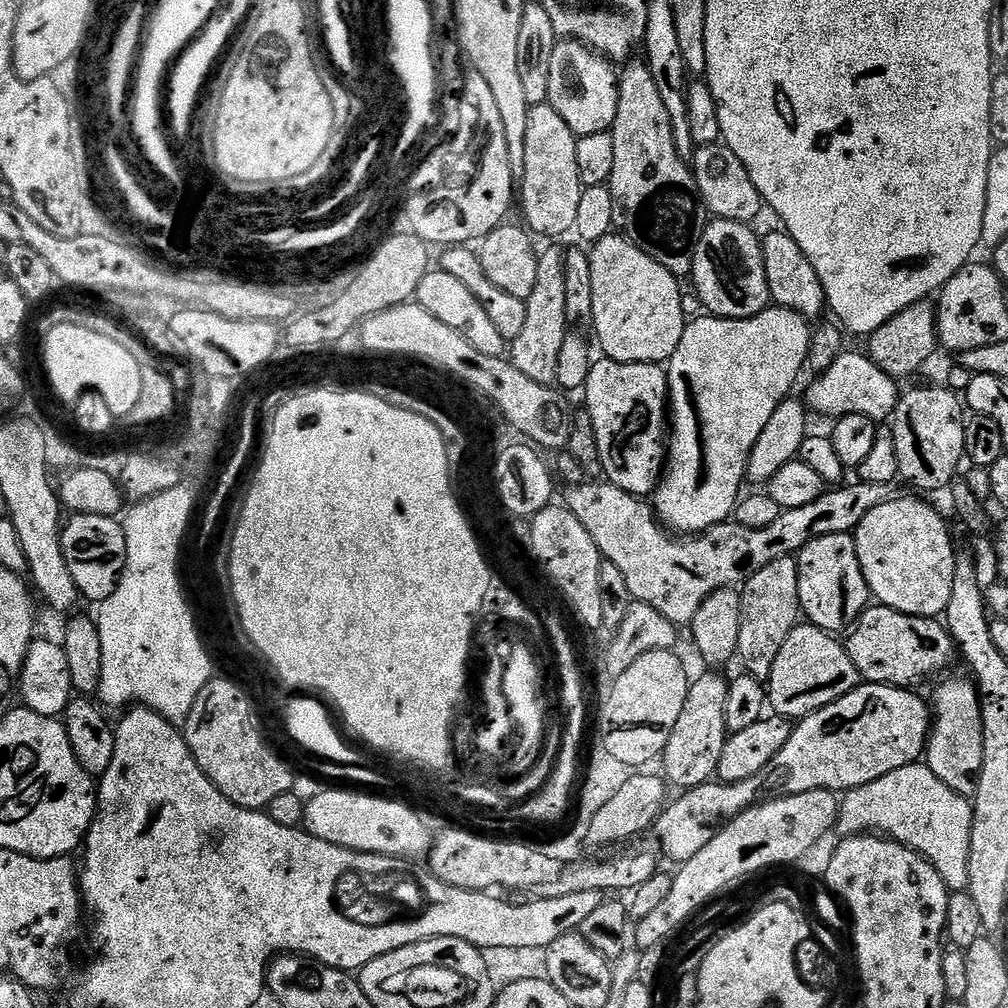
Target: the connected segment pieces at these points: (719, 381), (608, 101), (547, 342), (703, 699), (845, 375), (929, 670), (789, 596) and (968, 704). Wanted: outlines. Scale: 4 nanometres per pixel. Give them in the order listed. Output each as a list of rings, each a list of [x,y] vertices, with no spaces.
[[[770,306],[762,314],[758,314],[754,318],[746,318],[745,320],[727,320],[721,316],[714,316],[711,314],[700,314],[697,320],[689,319],[684,326],[684,333],[682,334],[682,342],[678,342],[678,350],[674,350],[672,359],[667,361],[666,371],[668,374],[668,410],[670,413],[670,439],[666,444],[666,467],[660,477],[659,484],[656,485],[656,490],[654,493],[654,511],[661,524],[667,526],[673,533],[676,534],[695,534],[697,532],[704,532],[707,528],[712,528],[716,524],[725,523],[735,513],[736,511],[736,501],[740,499],[742,495],[742,489],[740,487],[746,484],[746,477],[748,475],[748,463],[751,460],[751,452],[754,450],[755,443],[758,442],[758,438],[761,437],[762,432],[766,429],[766,424],[774,415],[774,410],[777,410],[779,404],[791,397],[794,390],[792,387],[796,384],[796,379],[800,376],[800,371],[804,372],[807,362],[808,362],[808,351],[810,350],[811,338],[813,329],[810,327],[810,320],[804,317],[800,313],[796,313],[792,309],[786,309],[777,306]]]
[[[561,39],[554,46],[554,54],[550,57],[548,103],[562,114],[562,122],[566,122],[578,138],[611,129],[618,110],[618,72],[611,67],[615,68],[600,53],[577,40]]]
[[[556,248],[541,251],[538,256],[538,279],[534,282],[534,294],[530,294],[526,306],[526,323],[522,334],[510,342],[510,359],[513,366],[522,370],[526,378],[534,378],[539,384],[555,385],[559,374],[559,354],[563,340],[570,333],[566,322],[566,278],[564,277],[565,253]]]
[[[700,676],[691,681],[686,694],[686,706],[670,730],[662,757],[667,783],[677,784],[677,789],[687,790],[707,784],[717,775],[716,767],[722,758],[724,743],[730,735],[726,726],[726,694],[729,681],[720,676]]]
[[[844,350],[839,358],[824,373],[817,375],[808,388],[806,404],[820,416],[839,418],[850,414],[862,414],[877,422],[891,421],[896,404],[902,395],[901,385],[886,374],[863,351]]]
[[[877,603],[867,608],[846,636],[846,647],[854,666],[860,672],[861,681],[870,684],[889,684],[895,688],[911,689],[912,684],[924,680],[927,676],[939,677],[952,663],[958,660],[958,647],[948,629],[939,619],[931,616],[911,616],[902,614],[885,604]]]
[[[796,556],[778,558],[758,574],[746,581],[740,598],[740,625],[738,626],[738,646],[736,656],[745,673],[755,680],[766,682],[770,678],[770,670],[774,670],[774,662],[778,659],[778,650],[782,650],[786,638],[801,623],[800,599],[798,598],[798,570]]]
[[[956,676],[953,680],[941,679],[936,697],[931,697],[930,708],[934,713],[926,745],[926,763],[933,774],[959,796],[972,798],[979,782],[983,764],[983,732],[980,717],[979,694],[971,679]]]

